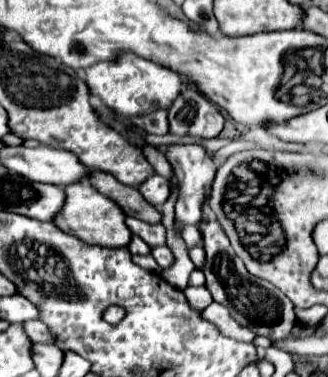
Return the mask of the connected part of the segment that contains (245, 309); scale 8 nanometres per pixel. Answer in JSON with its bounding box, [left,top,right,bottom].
[200,221,296,341]

